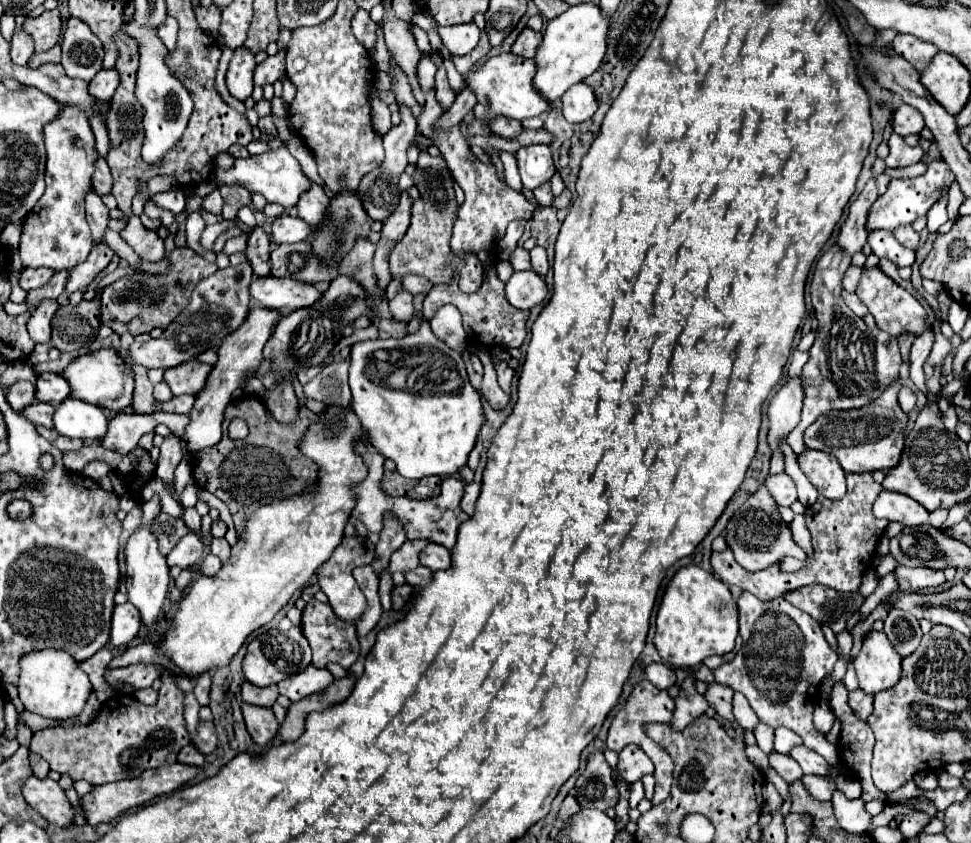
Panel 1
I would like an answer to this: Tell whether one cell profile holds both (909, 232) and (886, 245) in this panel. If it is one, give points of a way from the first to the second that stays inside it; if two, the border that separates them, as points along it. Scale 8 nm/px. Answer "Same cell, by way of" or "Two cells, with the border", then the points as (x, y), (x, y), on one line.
Two cells, with the border (893, 233), (895, 239), (898, 240), (898, 242), (904, 248), (909, 248), (910, 250), (915, 251)

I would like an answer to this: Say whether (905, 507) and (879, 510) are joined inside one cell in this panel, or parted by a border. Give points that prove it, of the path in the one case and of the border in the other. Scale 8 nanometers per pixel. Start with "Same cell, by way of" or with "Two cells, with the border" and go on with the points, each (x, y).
Same cell, by way of (892, 512)

